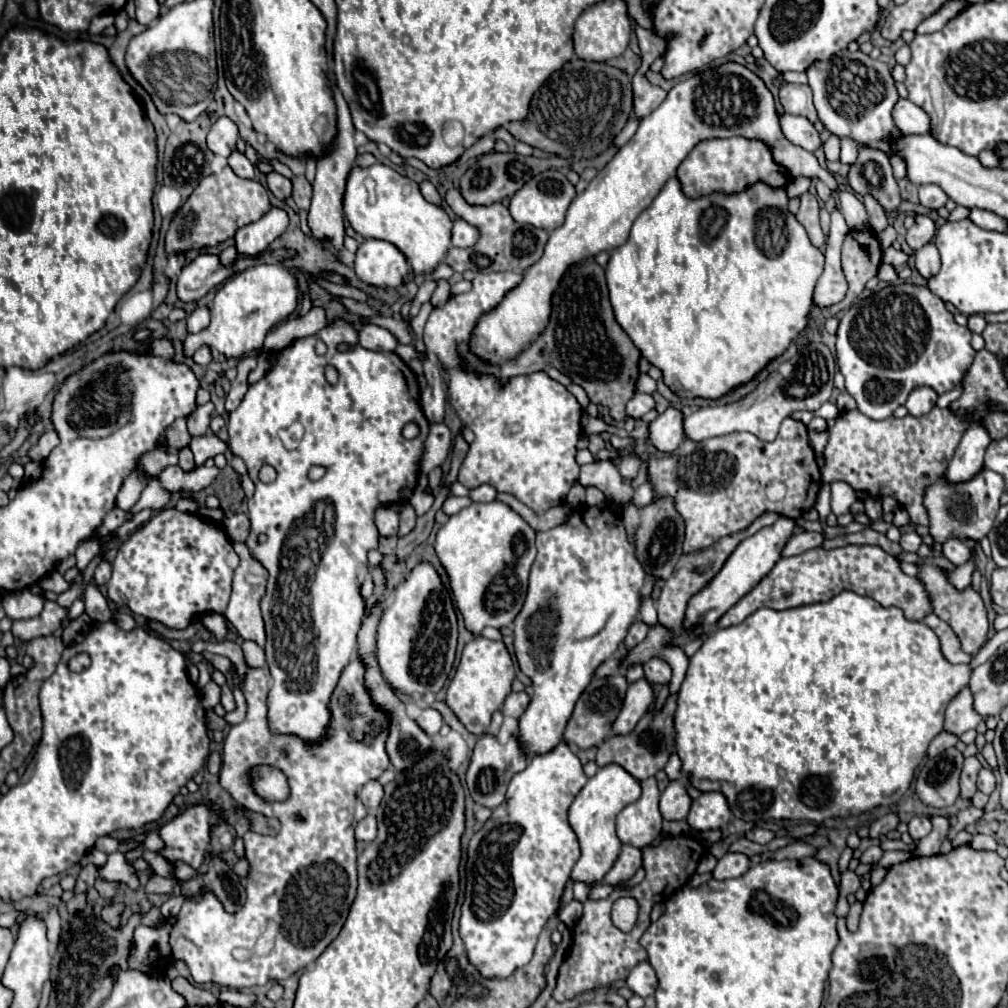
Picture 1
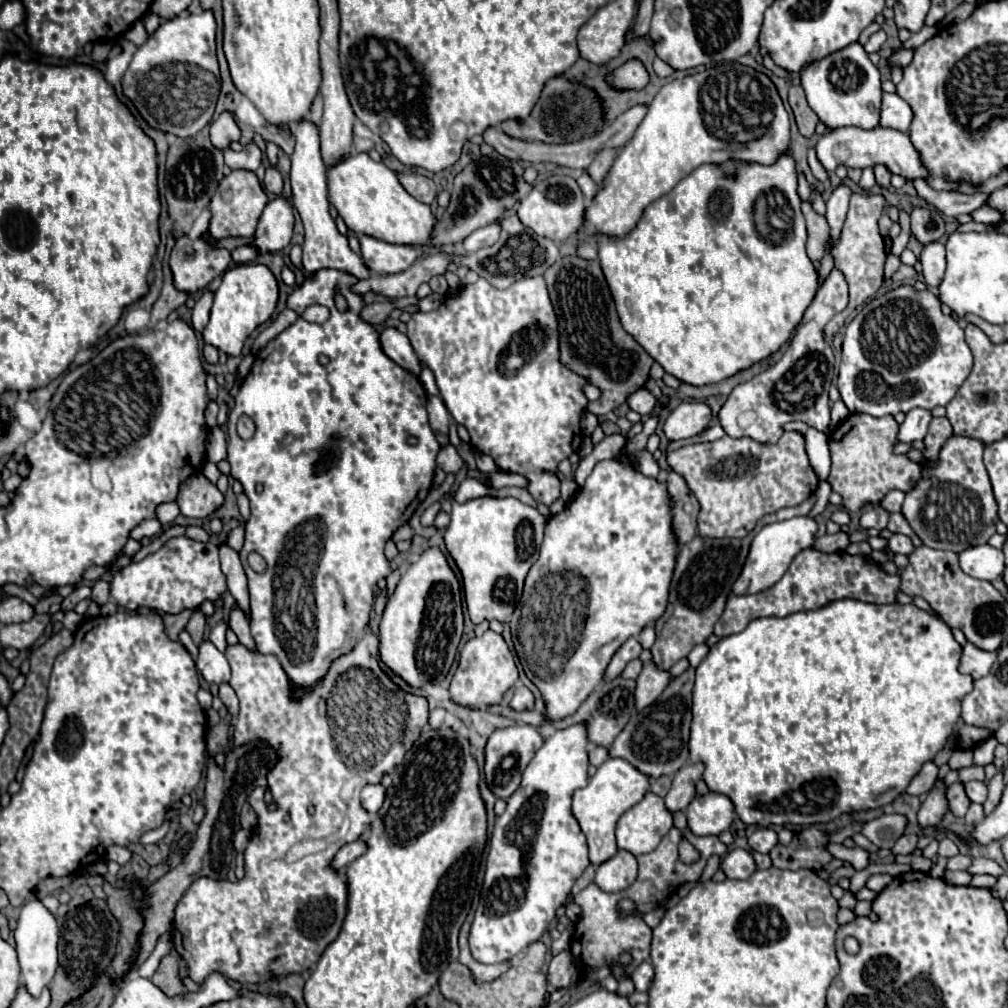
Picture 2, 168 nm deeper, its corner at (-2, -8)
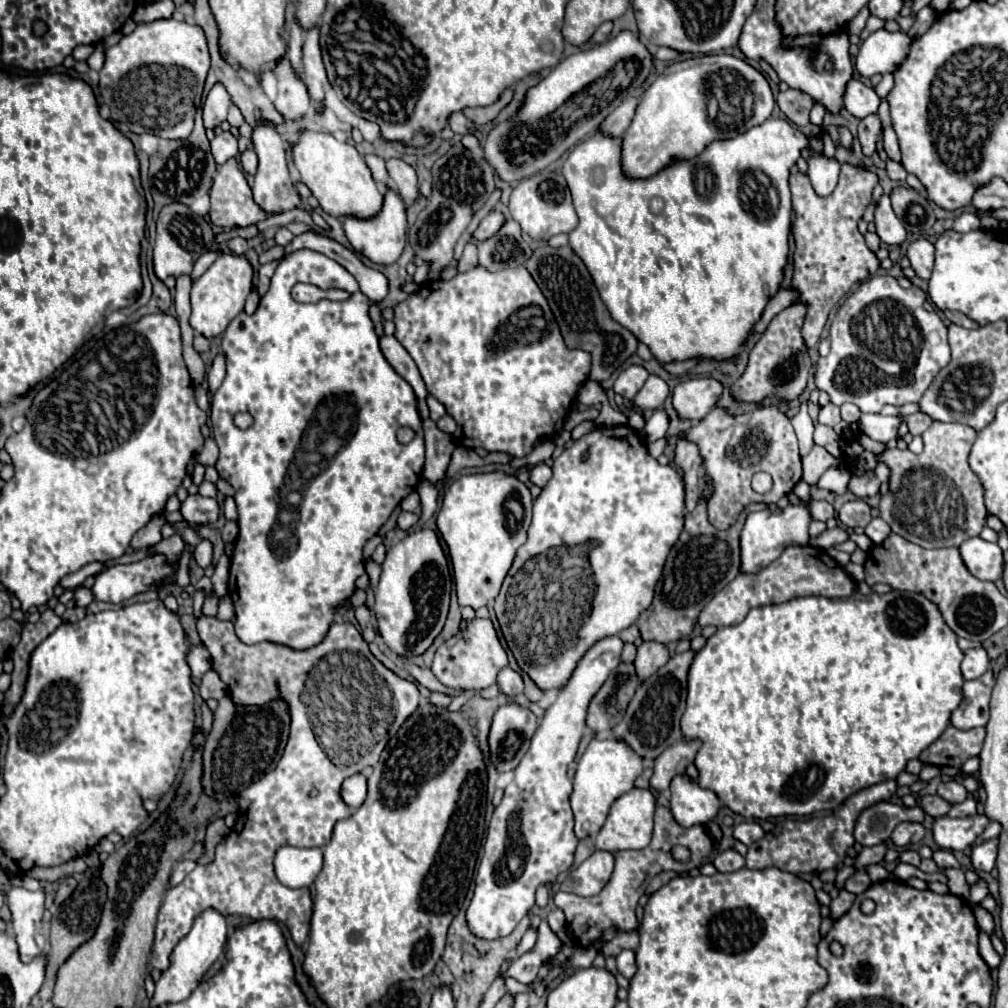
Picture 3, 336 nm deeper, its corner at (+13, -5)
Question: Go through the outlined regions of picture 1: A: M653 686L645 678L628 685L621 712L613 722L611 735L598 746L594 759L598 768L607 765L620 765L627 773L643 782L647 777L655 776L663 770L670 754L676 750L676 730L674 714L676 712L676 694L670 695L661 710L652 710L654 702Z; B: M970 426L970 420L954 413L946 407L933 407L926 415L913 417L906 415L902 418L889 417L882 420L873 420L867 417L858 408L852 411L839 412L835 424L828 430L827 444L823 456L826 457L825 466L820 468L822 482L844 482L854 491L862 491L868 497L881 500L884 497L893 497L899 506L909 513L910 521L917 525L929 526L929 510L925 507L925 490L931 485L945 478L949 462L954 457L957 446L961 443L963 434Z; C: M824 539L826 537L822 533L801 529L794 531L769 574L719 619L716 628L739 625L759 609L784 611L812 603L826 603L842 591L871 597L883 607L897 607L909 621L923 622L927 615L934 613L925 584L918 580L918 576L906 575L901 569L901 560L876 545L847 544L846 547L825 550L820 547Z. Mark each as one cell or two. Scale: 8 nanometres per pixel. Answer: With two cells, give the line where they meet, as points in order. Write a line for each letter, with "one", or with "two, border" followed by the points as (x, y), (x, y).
A: two, border (651, 710), (628, 733), (611, 735)
B: one
C: two, border (819, 547), (809, 548), (798, 554), (781, 558)

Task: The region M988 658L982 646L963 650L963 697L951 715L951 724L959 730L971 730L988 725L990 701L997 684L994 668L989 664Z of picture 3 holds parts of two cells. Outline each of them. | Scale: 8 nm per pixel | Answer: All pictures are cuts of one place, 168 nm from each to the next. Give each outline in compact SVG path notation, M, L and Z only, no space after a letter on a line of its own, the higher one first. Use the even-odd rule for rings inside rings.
M973 647L963 650L961 662L961 674L965 680L975 680L981 674L985 674L989 668L989 656L986 650L980 647Z
M989 665L985 674L975 680L965 680L962 685L963 697L951 715L951 724L959 730L971 730L988 725L990 701L997 677Z

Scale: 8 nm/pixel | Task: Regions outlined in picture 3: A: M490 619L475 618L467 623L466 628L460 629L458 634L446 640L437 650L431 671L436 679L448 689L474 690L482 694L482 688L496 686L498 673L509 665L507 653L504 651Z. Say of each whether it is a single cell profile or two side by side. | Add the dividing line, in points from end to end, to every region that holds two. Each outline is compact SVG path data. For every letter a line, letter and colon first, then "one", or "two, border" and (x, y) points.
A: one

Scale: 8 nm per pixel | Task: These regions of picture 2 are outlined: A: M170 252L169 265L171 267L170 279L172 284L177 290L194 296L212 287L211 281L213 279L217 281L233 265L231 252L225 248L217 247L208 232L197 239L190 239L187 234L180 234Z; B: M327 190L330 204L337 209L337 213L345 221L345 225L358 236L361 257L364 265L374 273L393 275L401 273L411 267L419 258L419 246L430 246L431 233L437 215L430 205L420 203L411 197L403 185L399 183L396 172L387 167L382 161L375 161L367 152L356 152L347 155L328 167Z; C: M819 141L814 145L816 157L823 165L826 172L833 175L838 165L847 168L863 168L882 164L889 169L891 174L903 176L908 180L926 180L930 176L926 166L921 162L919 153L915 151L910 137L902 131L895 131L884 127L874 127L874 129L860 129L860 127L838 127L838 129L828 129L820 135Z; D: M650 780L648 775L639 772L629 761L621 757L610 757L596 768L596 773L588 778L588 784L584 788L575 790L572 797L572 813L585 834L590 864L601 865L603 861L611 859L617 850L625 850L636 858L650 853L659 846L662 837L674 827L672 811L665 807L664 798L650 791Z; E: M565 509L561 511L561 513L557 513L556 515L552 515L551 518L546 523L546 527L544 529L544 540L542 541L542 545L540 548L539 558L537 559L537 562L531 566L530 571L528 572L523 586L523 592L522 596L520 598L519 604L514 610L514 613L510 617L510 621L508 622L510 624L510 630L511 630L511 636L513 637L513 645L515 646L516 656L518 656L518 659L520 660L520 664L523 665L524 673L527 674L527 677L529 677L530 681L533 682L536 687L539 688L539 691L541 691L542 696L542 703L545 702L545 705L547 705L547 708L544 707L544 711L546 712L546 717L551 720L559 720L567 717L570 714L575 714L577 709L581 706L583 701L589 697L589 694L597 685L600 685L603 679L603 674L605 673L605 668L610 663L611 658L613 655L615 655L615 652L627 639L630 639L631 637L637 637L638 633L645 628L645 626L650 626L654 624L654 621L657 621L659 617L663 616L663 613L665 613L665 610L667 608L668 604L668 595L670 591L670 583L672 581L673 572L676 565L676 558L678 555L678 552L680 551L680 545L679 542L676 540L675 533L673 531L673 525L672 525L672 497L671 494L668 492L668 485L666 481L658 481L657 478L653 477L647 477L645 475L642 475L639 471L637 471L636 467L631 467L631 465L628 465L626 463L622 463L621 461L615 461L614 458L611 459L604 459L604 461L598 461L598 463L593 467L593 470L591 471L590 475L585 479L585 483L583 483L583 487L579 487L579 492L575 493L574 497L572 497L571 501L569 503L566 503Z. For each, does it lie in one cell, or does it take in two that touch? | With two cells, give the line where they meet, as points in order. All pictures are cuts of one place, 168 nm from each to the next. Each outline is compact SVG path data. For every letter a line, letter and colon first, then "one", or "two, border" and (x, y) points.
A: one
B: two, border (357, 235), (359, 233), (368, 234), (389, 242), (407, 243), (416, 247)
C: one
D: two, border (649, 789), (616, 821), (614, 835), (618, 849)
E: one

